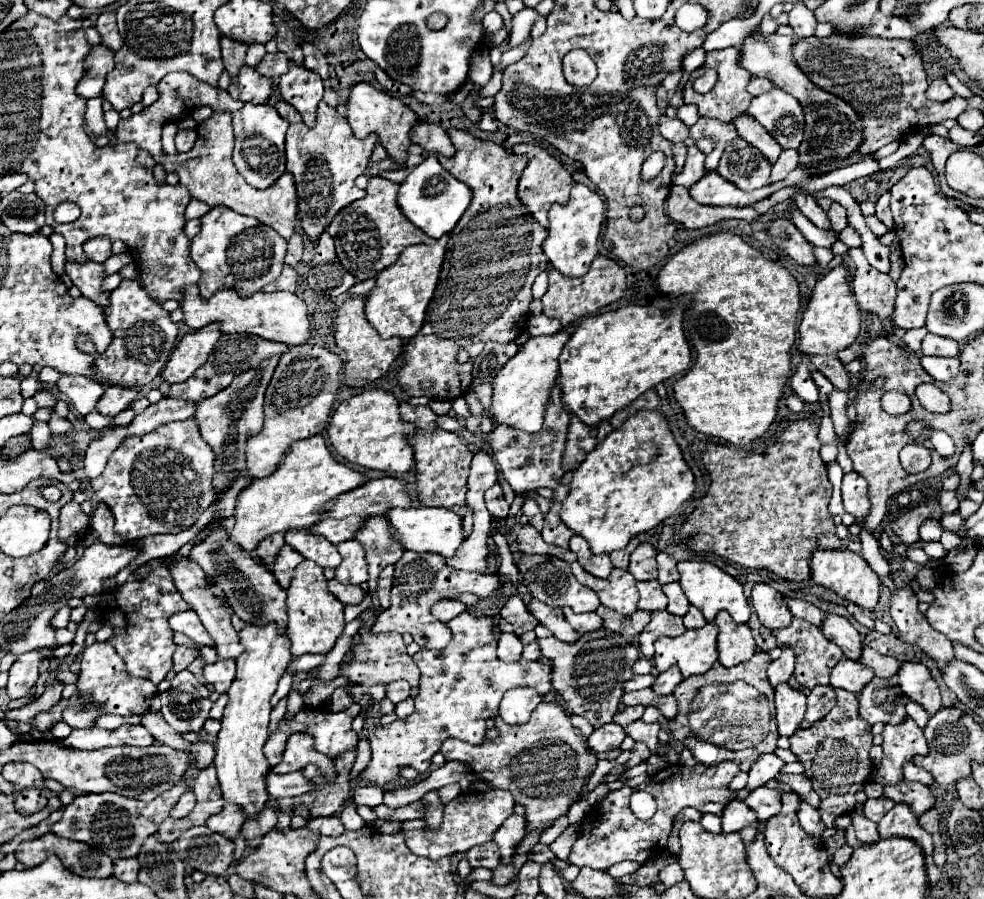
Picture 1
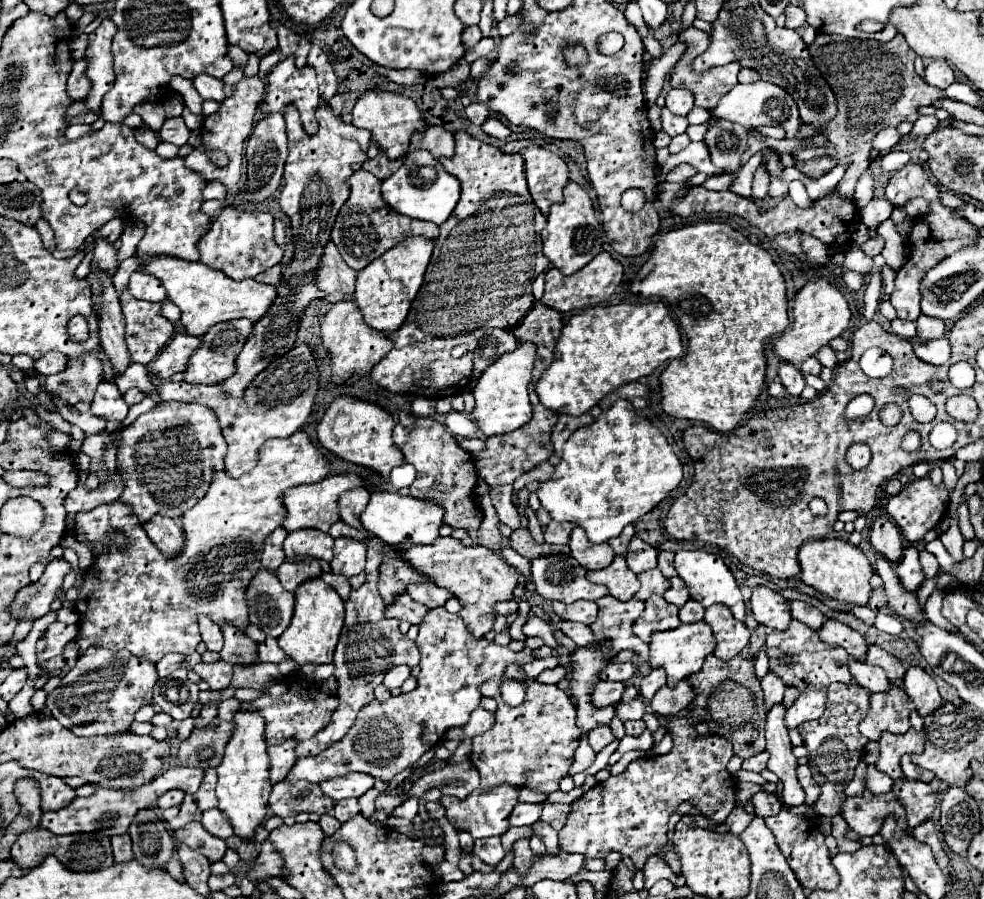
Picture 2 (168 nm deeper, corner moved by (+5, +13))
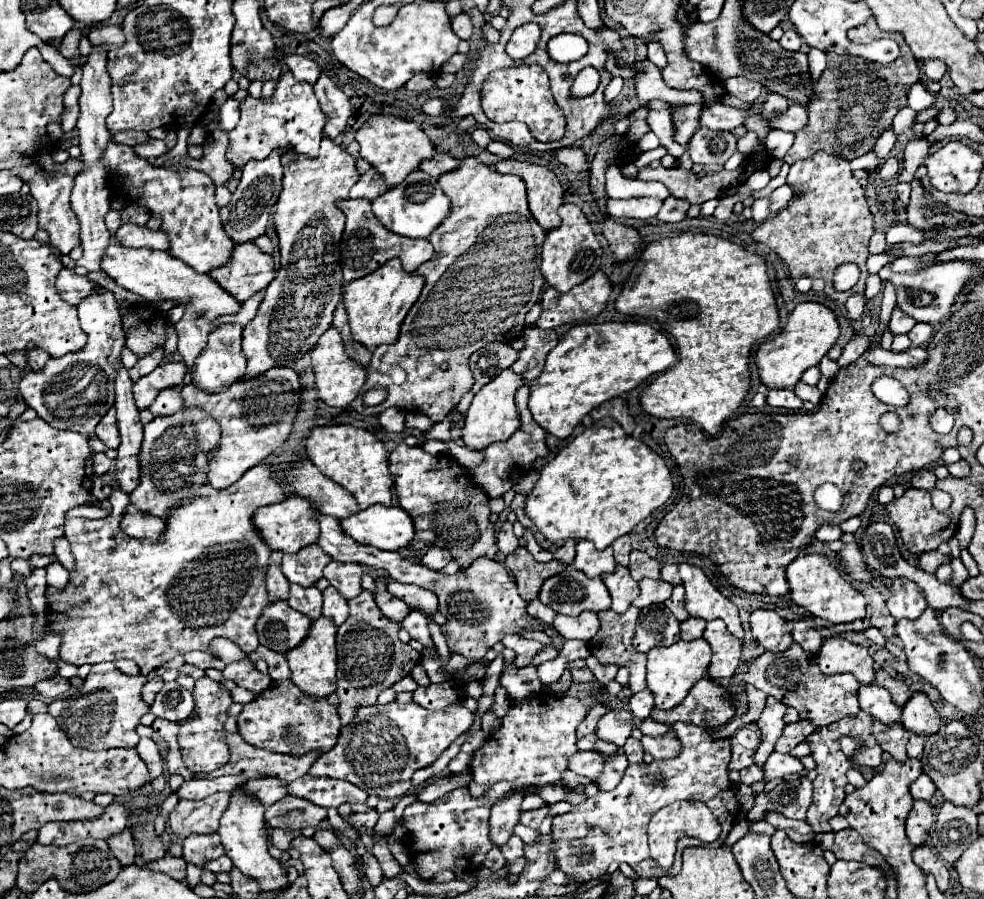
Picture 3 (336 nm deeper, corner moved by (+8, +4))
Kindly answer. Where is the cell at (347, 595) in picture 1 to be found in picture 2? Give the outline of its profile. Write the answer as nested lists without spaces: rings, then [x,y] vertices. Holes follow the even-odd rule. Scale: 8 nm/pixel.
[[[324,573],[324,575],[322,575],[322,581],[324,581],[326,585],[330,585],[344,601],[348,599],[348,595],[350,595],[350,583],[348,583],[346,577],[334,575],[334,573]]]

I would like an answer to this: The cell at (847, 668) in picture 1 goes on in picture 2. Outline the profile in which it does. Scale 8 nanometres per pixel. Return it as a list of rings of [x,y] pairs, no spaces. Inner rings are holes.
[[[854,659],[850,661],[850,671],[854,675],[854,681],[868,689],[870,693],[886,693],[890,691],[890,681],[886,677],[886,673],[870,663],[856,663]]]

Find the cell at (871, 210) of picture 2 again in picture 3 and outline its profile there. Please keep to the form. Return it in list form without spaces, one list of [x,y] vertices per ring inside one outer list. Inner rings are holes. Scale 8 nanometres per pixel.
[[[875,232],[869,240],[869,252],[871,254],[881,254],[885,250],[885,232]]]

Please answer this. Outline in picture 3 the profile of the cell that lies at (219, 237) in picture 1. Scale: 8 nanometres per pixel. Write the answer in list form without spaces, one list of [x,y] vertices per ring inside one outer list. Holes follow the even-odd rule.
[[[235,242],[229,264],[213,268],[209,274],[231,296],[245,302],[249,296],[271,284],[275,278],[275,262],[273,256],[263,254],[253,242]]]

